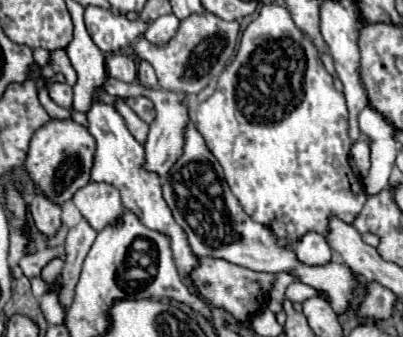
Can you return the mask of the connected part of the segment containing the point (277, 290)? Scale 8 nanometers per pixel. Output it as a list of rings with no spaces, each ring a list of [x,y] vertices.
[[[282,272],[276,275],[276,280],[268,292],[268,309],[274,313],[278,313],[283,310],[283,301],[285,298],[285,291],[288,287],[289,281],[294,281],[295,278],[286,272]]]

